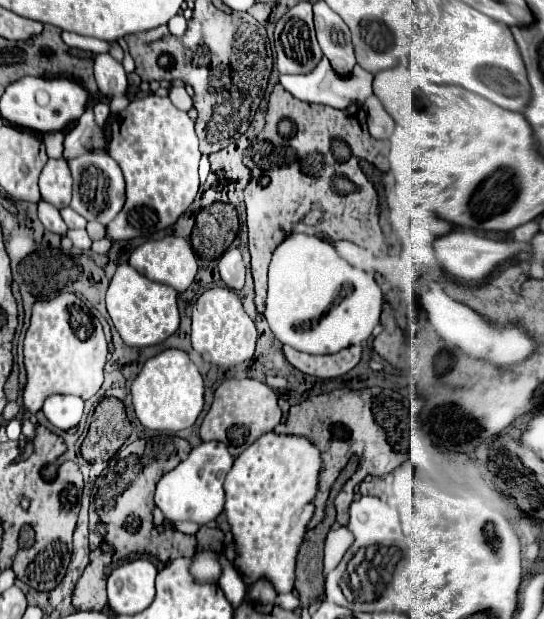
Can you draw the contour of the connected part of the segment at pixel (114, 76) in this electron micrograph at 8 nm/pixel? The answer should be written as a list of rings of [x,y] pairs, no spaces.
[[[98,54],[94,60],[94,76],[100,94],[110,98],[110,108],[114,114],[124,110],[128,106],[126,96],[126,72],[118,60],[114,60],[110,54]]]

